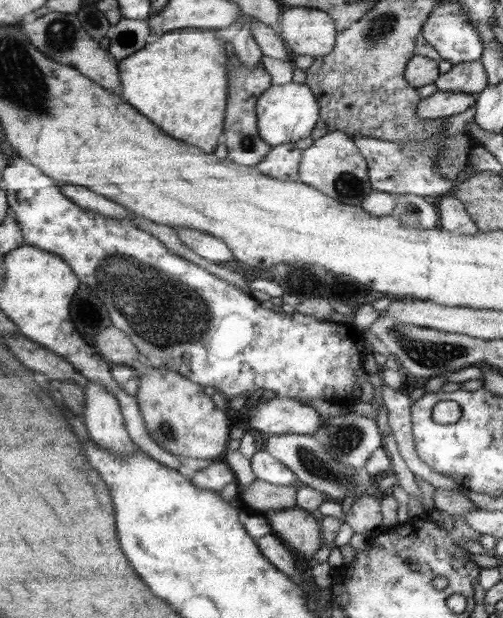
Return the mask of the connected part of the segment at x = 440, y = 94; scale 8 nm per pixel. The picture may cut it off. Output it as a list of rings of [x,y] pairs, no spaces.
[[[437,90],[417,105],[417,116],[422,119],[443,119],[459,115],[476,104],[476,94]]]

